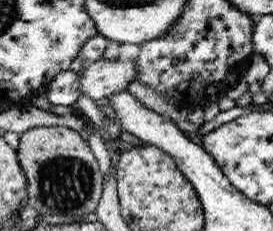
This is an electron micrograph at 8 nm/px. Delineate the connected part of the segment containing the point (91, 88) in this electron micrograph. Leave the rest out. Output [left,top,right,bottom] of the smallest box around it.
[79,57,135,100]

